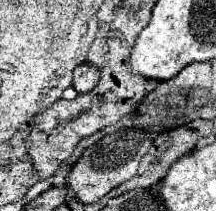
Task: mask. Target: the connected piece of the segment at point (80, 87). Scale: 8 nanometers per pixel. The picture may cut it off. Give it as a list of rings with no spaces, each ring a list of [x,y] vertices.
[[[83,63],[83,65],[77,65],[77,69],[73,71],[73,87],[77,93],[89,93],[97,87],[101,79],[101,73],[95,65],[89,65],[89,63]]]

